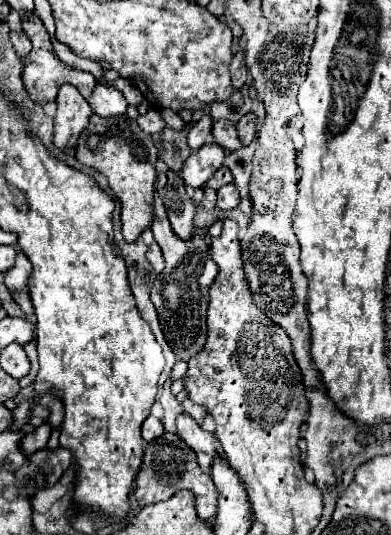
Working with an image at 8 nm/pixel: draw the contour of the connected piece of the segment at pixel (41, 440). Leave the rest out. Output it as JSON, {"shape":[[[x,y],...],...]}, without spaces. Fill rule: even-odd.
{"shape":[[[43,422],[39,428],[35,428],[35,432],[25,434],[25,438],[23,438],[23,442],[21,442],[23,452],[25,452],[25,454],[33,454],[33,452],[45,448],[49,436],[51,436],[51,426],[49,426],[49,422]]]}

